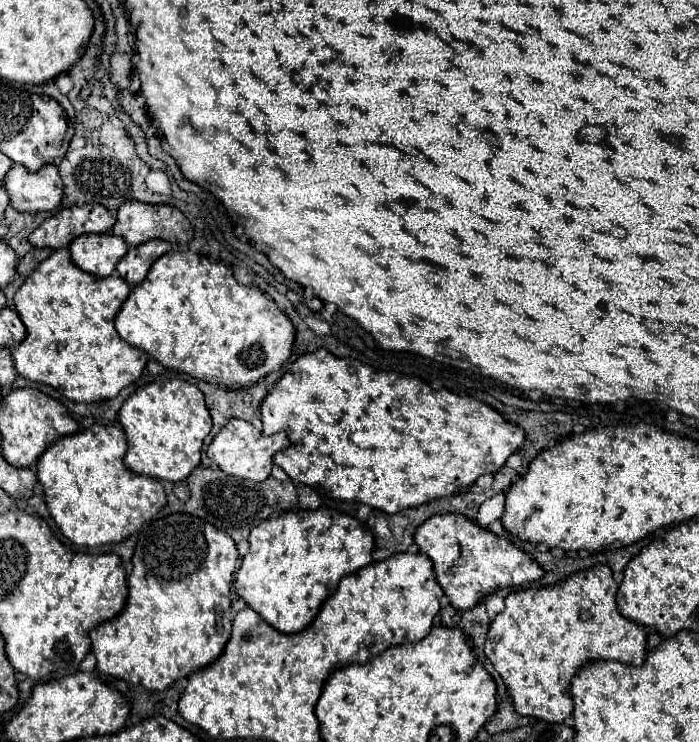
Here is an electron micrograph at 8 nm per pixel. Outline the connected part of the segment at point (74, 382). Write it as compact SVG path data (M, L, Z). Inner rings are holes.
M67 248L55 250L47 260L41 262L39 268L33 270L33 274L23 282L23 286L15 294L15 308L19 312L21 322L27 328L27 338L11 350L17 372L23 378L53 388L63 388L63 396L75 402L101 402L115 398L125 386L129 386L141 376L149 360L147 352L127 344L117 334L113 324L115 314L119 312L121 304L127 300L129 292L131 292L129 284L117 274L105 278L87 274L71 262Z

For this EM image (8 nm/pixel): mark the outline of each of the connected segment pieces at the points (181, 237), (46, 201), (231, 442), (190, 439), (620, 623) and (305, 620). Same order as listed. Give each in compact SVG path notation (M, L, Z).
M129 200L117 210L113 234L125 238L131 246L139 246L153 238L169 240L171 244L187 244L193 238L193 226L179 210L169 218L161 218L157 206Z
M15 164L5 176L5 188L9 192L11 206L17 212L31 212L31 214L47 212L47 210L57 208L61 204L61 198L63 198L63 180L61 180L55 164L47 164L39 172L29 172L25 166Z
M231 418L223 430L213 438L213 442L209 444L209 458L225 472L237 478L247 478L247 480L255 480L255 482L263 482L269 478L271 468L273 468L273 454L281 452L289 446L289 438L283 432L277 432L275 436L265 436L259 430L255 430L249 422L239 420L239 418Z
M185 380L153 382L137 388L133 396L123 402L119 420L129 442L125 456L127 468L135 474L169 482L187 478L187 474L199 466L203 440L211 432L211 416L205 406L203 392Z
M595 566L585 572L577 572L567 580L539 588L539 590L515 590L505 598L505 610L491 622L485 656L491 660L499 676L503 678L511 698L513 708L521 716L531 716L547 720L551 724L561 724L573 714L573 700L569 694L571 678L575 672L591 660L615 660L621 664L639 666L645 660L645 628L623 618L615 604L617 582L607 566Z
M297 510L285 512L277 518L267 518L257 524L249 534L249 554L243 558L241 568L235 574L237 594L261 614L279 632L293 634L307 628L319 614L321 604L337 590L339 580L373 562L375 538L373 532L353 516L339 514L335 510Z

